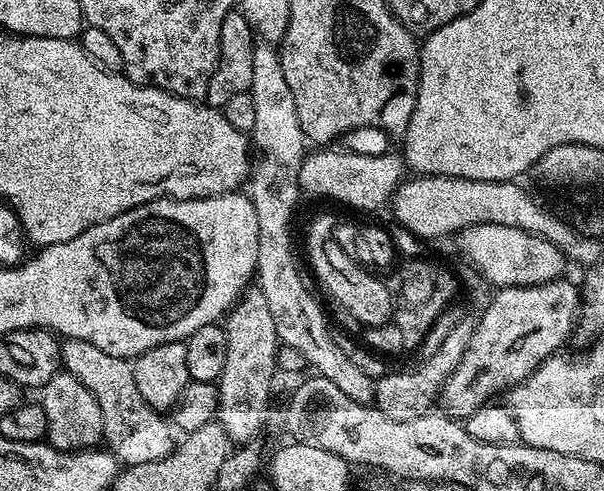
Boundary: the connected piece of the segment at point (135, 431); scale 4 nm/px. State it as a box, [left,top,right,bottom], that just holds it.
[61,338,175,466]

